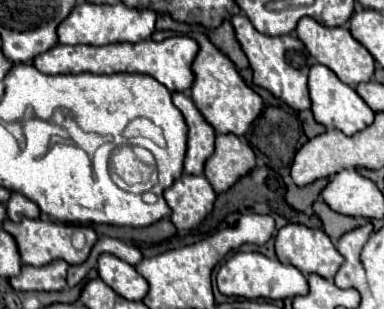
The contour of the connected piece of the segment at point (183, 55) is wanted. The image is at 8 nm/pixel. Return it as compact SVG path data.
M175 36L167 38L163 42L155 40L143 40L137 44L109 44L109 46L65 46L57 44L53 50L47 50L45 54L39 54L33 64L43 74L79 74L79 72L95 72L95 74L115 74L115 72L139 72L149 74L155 80L159 80L163 86L167 86L171 92L185 92L193 86L195 74L191 70L191 64L199 52L199 44L189 36Z

